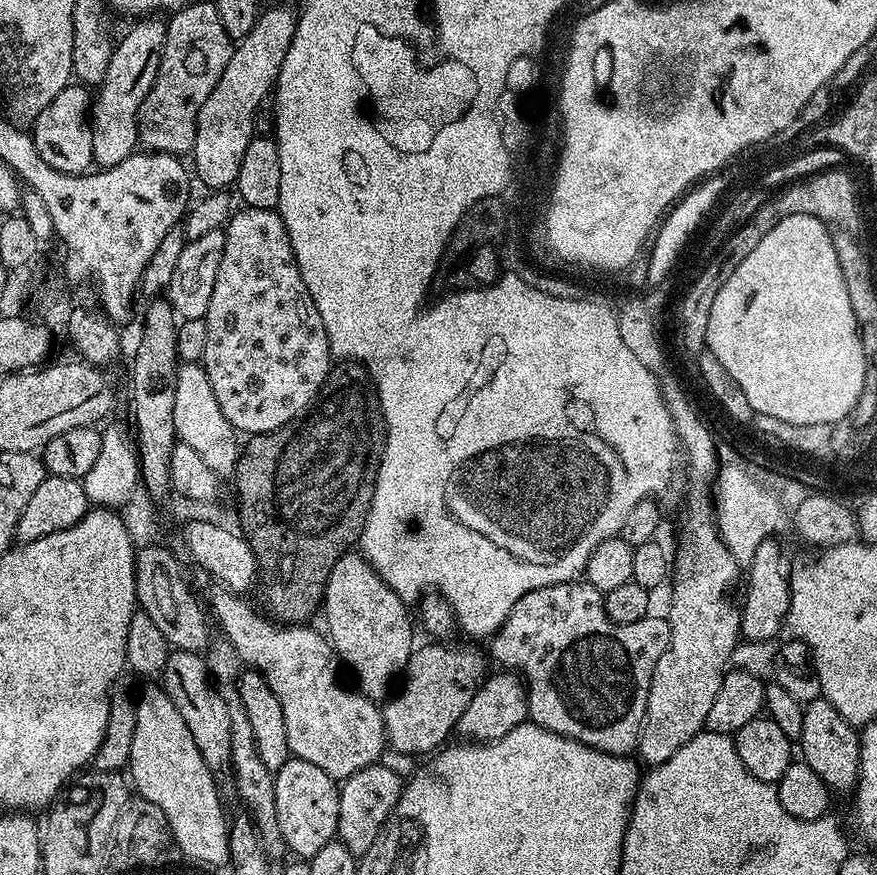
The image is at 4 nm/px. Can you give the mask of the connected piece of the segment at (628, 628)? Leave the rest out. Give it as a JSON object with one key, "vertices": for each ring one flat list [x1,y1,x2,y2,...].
{"vertices":[[573,582,570,584,555,584,534,590,518,602,510,610,503,626,497,630,496,635,491,637,492,656,500,663,499,667,504,670,519,670,522,673,523,683,526,685,526,695,528,697,528,714,531,723,542,726,554,734,568,736,571,740,581,740,586,746,597,748,603,752,609,752,612,756,628,756,629,753,640,743,640,727,644,721,644,711,646,710,646,698,650,690,650,682,654,674,654,666,658,666,658,658,668,649,670,642,670,626,663,615,655,616,649,614,643,616,638,622,610,622,610,618,604,609,604,597,594,586,587,582]]}

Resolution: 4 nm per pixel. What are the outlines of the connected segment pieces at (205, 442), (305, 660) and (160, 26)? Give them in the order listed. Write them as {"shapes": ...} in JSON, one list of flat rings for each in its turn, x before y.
{"shapes":[[[181,363,176,369,176,397,174,398,174,418,179,443,190,446,190,450,198,453,198,458,214,470,221,478,231,477,236,471,236,460,242,448,236,445,237,429,222,414,218,406,218,398,214,398,214,390,210,390,210,378,206,378,200,364]],[[213,583,211,585,211,587,212,587,212,589,210,589,208,592,209,598,212,599,212,608,211,608,211,604,210,604,210,612,211,612,211,615,214,617,215,623,218,625,218,628,219,628,218,623,220,623,220,628,222,631,224,631,224,632,221,632,223,639,228,640,230,642,230,646,234,646,234,650,238,650,238,654,240,655,241,661,243,661,243,663,245,665,247,665,247,667,249,669,261,672,261,674,264,675,264,677,266,678,266,682,270,686,270,690,274,690,275,696,278,697,278,702,282,706,282,718,286,718,286,742,288,743,289,753,291,753,291,755,293,757,295,757,295,759,297,759,297,760,305,760,306,762,314,762,314,766,318,766,318,770,326,770,326,774,328,776,331,776,332,779,337,782,342,782,346,777,352,776,358,770,362,770,363,768,369,768,371,766,371,764,377,763,377,761,379,761,381,759,381,757,383,757,380,755,383,754,384,748,385,748,385,752,386,752,386,737,384,734,384,713,378,707,377,701,369,700,368,697,365,696,363,692,357,690,355,687,352,687,353,689,347,688,347,686,344,685,342,681,340,681,340,672,342,673,342,668,341,668,341,665,338,663,336,649,333,648,332,642,331,642,331,640,328,639,327,635,325,635,325,633,323,631,315,632,314,629,308,628,308,627,312,627,312,626,281,626,279,623,273,622,271,619,269,619,269,617,267,615,261,614,261,616,259,616,259,614,256,613,255,610,252,609,251,606,248,605,246,601,244,601,244,598,241,598,239,595,237,595,237,593,230,591,230,589,228,589,224,584]],[[140,18,124,37,115,41,110,58,110,66,106,70,104,80,98,85,94,103,90,108,90,119,92,121,92,158,101,169,113,168,118,162,134,155,138,148,140,139,140,107,146,102,146,94,156,81,158,66,162,62,162,50,168,37,168,26,160,18]]]}

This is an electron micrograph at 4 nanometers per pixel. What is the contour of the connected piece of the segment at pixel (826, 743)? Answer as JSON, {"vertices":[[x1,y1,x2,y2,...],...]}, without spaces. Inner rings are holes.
{"vertices":[[811,700,804,705,798,752,804,755,801,756,803,763,814,770,814,774,818,774,820,781,828,785,833,793,851,793,855,789,860,779,860,737,857,729,842,718,828,700]]}

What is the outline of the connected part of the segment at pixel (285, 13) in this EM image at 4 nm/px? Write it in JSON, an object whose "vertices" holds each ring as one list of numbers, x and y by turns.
{"vertices":[[265,7,258,22,254,22,254,30,250,30,250,34,246,34,246,38,242,38,235,45,230,62,226,62,226,70,222,70,222,78,218,78,218,86,214,86,214,90,210,90,210,98,202,102,202,110,198,110,196,141,190,159,196,163,195,179,200,179,205,184,205,189,228,190,235,185,238,170,242,170,242,154,246,154,246,146,250,146,256,132,256,111,258,106,265,104,275,89,282,62,286,58,286,50,290,50,290,42,296,33,297,19,297,13,292,13,288,8]]}

